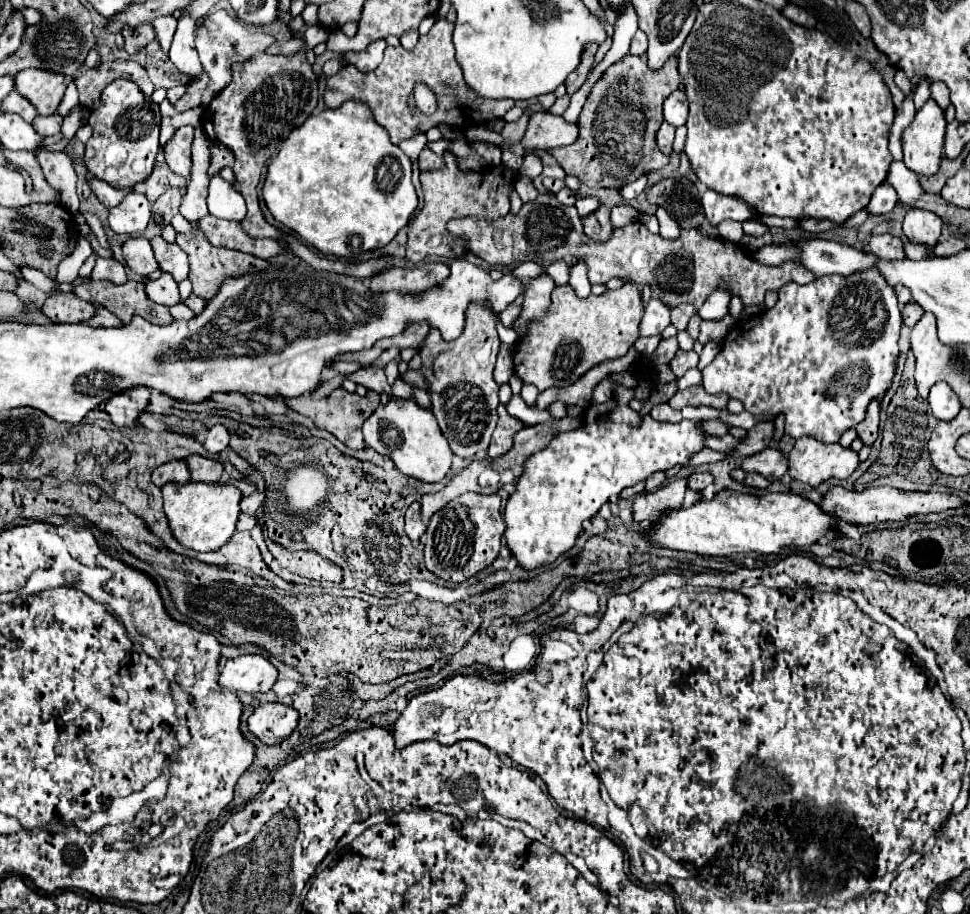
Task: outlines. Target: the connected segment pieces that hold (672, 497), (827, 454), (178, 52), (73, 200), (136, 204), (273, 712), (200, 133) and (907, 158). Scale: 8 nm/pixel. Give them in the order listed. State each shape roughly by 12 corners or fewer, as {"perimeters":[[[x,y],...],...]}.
{"perimeters":[[[686,479],[670,481],[654,493],[640,493],[632,505],[634,521],[680,509]],[[802,437],[788,475],[818,487],[848,479],[858,453]],[[180,17],[170,61],[190,83],[202,77],[196,21]],[[40,149],[36,159],[62,205],[76,213],[76,171],[62,151]],[[130,191],[110,209],[108,227],[118,235],[140,233],[150,221],[146,195]],[[258,705],[248,731],[266,745],[288,739],[298,725],[290,705]],[[198,127],[180,215],[198,223],[208,213],[208,137]],[[928,99],[902,133],[904,163],[934,175],[944,111]]]}

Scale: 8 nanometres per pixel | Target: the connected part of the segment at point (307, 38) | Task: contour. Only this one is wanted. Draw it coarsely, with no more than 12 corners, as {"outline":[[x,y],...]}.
{"outline":[[308,27],[304,42],[308,49],[328,39],[322,27]]}

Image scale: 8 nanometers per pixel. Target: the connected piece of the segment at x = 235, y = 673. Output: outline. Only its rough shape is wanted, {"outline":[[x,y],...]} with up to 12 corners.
{"outline":[[262,655],[228,659],[218,681],[228,691],[266,693],[278,679]]}

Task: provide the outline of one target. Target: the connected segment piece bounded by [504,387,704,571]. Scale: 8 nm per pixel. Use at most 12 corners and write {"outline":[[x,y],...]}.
{"outline":[[628,407],[560,433],[504,507],[522,569],[570,551],[622,489],[704,449]]}

